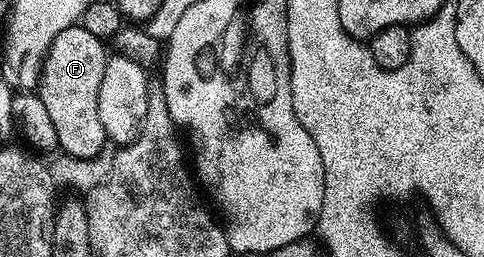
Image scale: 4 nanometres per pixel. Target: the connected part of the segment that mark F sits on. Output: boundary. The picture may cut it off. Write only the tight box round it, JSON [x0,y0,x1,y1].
[38,26,110,158]

